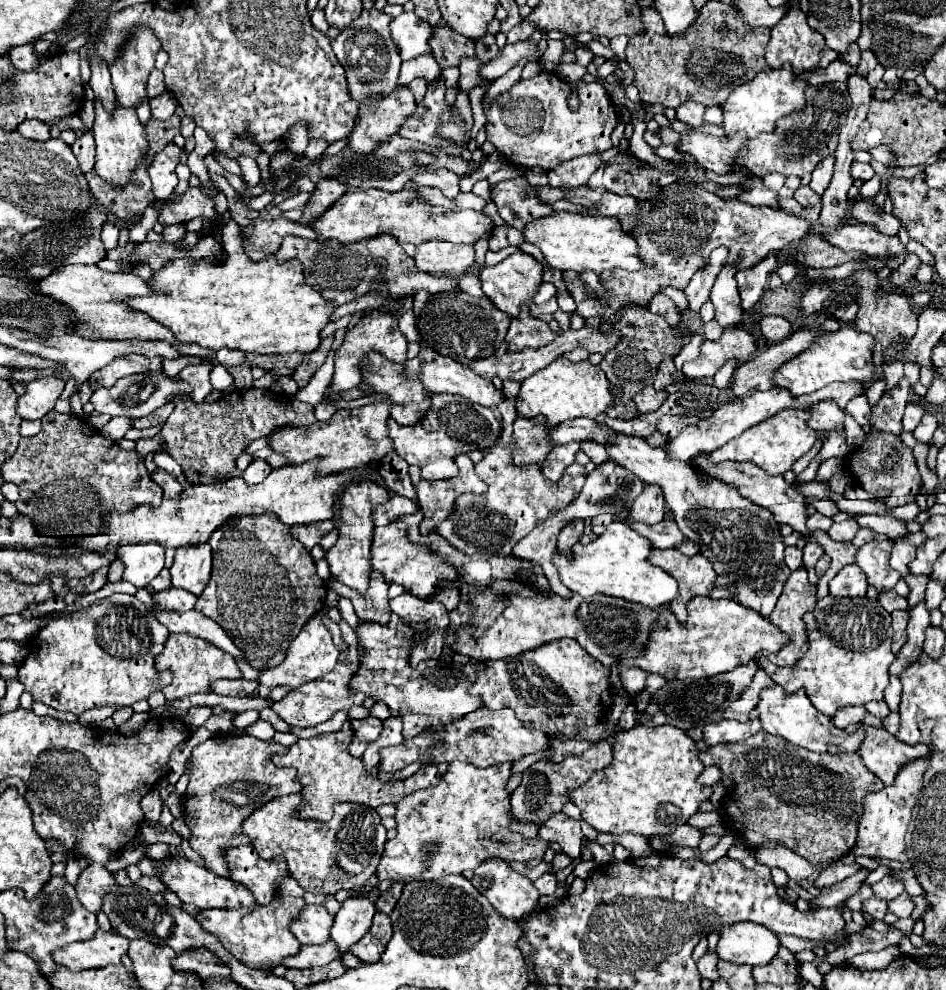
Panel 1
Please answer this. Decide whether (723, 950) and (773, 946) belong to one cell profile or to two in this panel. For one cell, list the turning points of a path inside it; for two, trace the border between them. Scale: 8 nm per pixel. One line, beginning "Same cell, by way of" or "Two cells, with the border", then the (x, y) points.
Same cell, by way of (748, 946)

